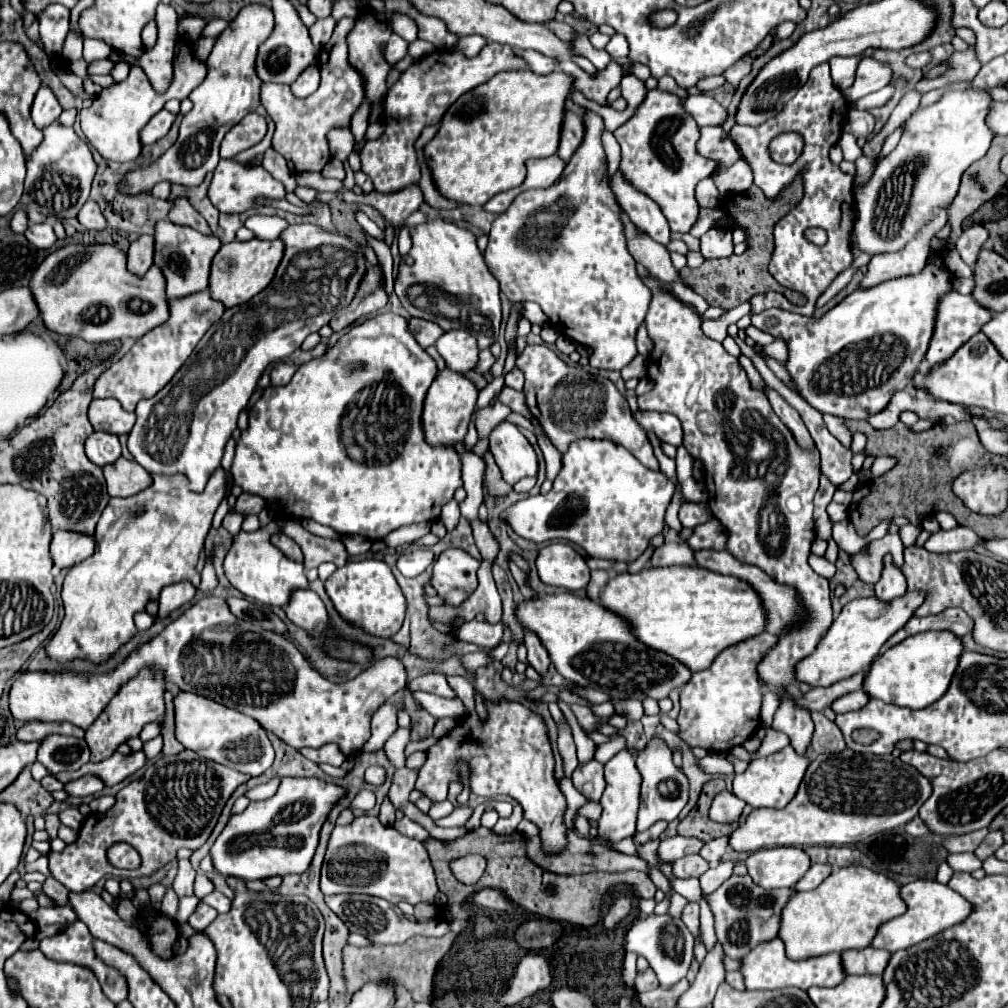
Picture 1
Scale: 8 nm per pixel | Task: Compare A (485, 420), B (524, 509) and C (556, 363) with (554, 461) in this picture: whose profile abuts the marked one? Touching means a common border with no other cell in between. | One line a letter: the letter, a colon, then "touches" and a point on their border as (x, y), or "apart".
A: apart
B: touches (560, 468)
C: touches (553, 445)

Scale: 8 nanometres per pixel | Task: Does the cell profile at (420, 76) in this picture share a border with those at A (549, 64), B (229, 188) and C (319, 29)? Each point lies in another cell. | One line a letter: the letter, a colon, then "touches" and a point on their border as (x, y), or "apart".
A: touches (524, 59)
B: apart
C: apart

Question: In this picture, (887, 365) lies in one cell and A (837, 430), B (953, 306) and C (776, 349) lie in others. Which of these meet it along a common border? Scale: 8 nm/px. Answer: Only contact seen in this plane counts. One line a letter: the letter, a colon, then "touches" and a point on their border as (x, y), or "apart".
A: touches (834, 415)
B: touches (934, 320)
C: touches (786, 348)

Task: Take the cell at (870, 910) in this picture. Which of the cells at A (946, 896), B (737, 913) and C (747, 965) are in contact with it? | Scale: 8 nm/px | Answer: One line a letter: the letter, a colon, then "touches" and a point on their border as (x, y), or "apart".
A: touches (893, 917)
B: touches (780, 913)
C: touches (807, 957)

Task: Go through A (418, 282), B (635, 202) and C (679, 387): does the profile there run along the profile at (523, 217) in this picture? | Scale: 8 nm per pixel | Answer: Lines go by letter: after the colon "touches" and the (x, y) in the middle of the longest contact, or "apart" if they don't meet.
A: touches (491, 273)
B: touches (615, 195)
C: touches (647, 288)

